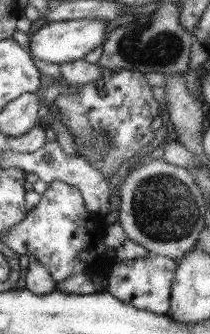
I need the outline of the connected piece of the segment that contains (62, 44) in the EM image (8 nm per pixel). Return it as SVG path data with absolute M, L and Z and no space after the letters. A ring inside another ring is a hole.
M82 18L82 20L68 20L68 22L50 22L46 26L40 26L34 34L30 34L30 56L48 64L66 64L74 60L82 60L88 52L98 48L106 34L104 28L108 26L102 18Z

